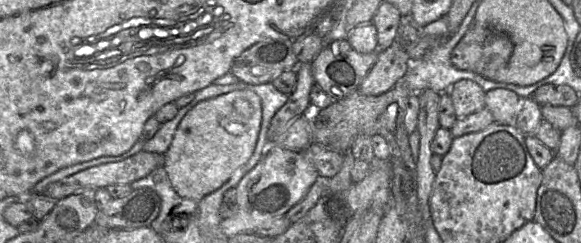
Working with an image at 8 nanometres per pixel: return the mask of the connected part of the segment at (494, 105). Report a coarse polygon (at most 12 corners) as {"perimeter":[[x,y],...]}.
{"perimeter":[[504,88],[485,94],[495,123],[514,124],[522,101]]}

